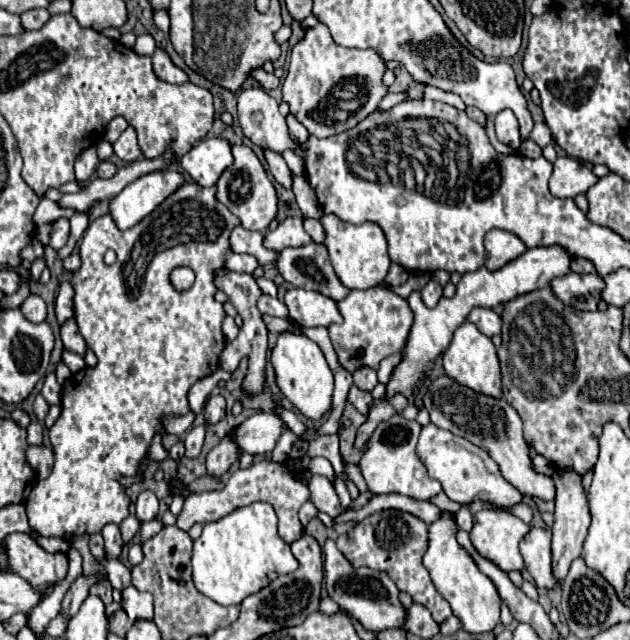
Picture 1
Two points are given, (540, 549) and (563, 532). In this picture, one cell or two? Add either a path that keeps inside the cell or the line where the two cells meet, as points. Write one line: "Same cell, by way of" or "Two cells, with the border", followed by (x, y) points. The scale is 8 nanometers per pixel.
Two cells, with the border (551, 529), (551, 533), (553, 534), (551, 541), (552, 572), (554, 573), (555, 579), (557, 579), (560, 586)

